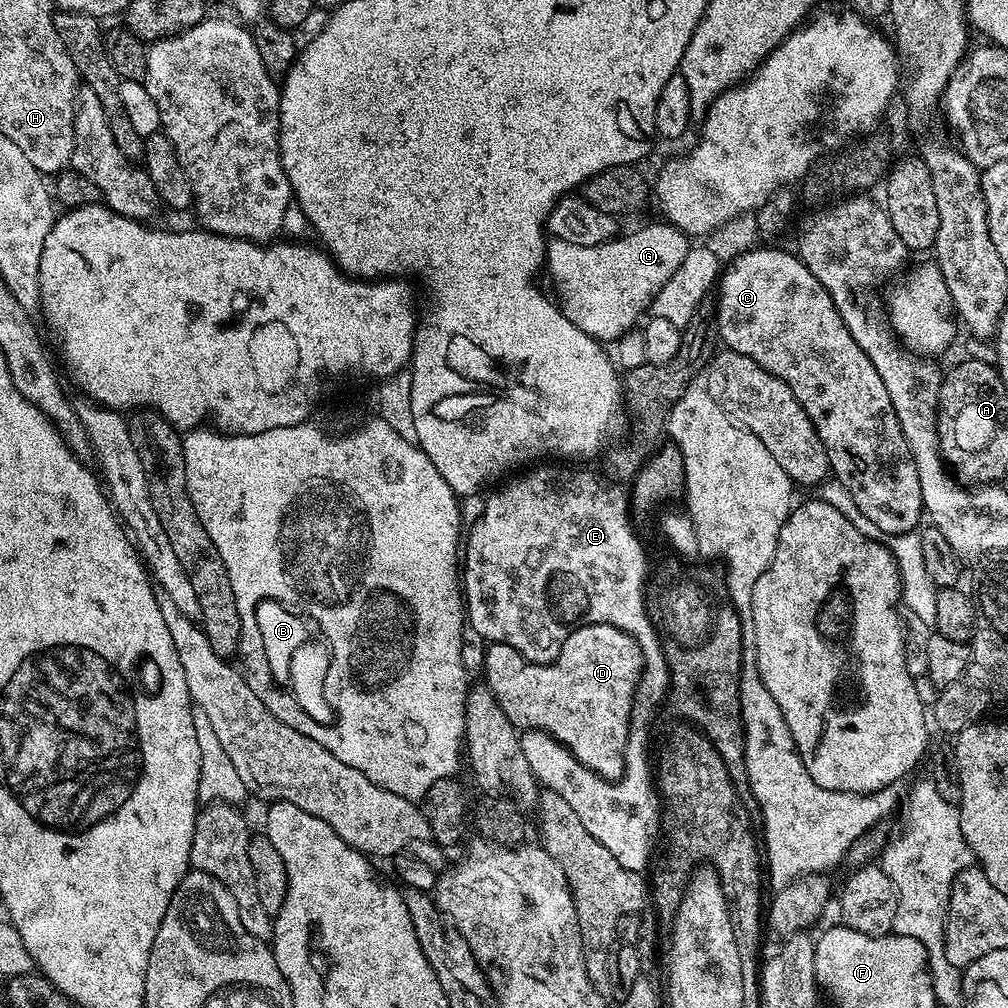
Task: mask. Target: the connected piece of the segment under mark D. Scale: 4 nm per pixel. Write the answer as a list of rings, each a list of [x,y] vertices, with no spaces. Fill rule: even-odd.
[[[583,624],[569,634],[569,637],[565,640],[564,648],[551,664],[535,664],[532,661],[528,661],[526,657],[523,657],[518,650],[509,644],[492,642],[487,647],[488,649],[484,652],[484,676],[488,679],[485,680],[486,686],[491,689],[498,706],[502,706],[502,714],[506,714],[506,718],[510,718],[510,722],[517,730],[543,730],[547,735],[555,736],[561,741],[568,742],[568,739],[576,732],[576,712],[580,712],[580,748],[578,747],[580,761],[592,772],[598,773],[604,780],[618,780],[623,776],[634,695],[636,695],[637,684],[641,681],[641,672],[644,671],[644,655],[635,638],[609,624]]]

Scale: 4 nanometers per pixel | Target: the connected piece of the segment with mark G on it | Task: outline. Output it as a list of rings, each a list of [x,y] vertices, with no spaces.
[[[667,222],[659,223],[644,226],[624,237],[617,237],[613,242],[596,247],[576,246],[556,237],[547,241],[545,271],[549,272],[558,292],[561,312],[578,330],[600,343],[609,344],[631,331],[651,309],[658,291],[674,276],[674,271],[682,266],[683,259],[692,247],[687,233]]]

